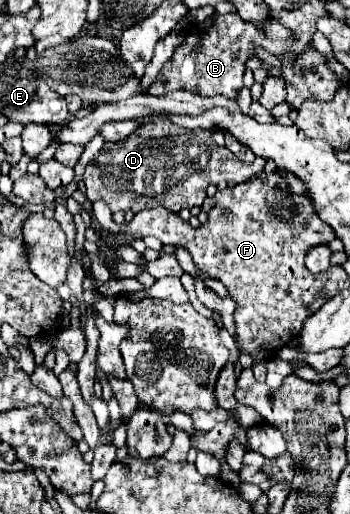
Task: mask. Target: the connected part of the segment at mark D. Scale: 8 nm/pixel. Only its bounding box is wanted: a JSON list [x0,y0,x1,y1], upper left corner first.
[84,118,266,212]

